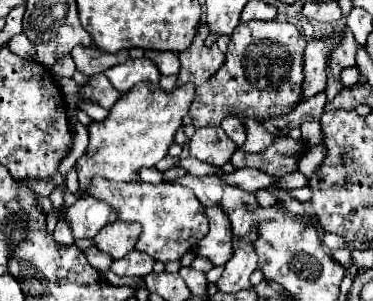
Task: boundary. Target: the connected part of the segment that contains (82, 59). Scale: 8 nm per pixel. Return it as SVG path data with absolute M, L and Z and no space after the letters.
M75 47L71 57L77 65L77 71L91 77L97 73L105 73L115 65L125 63L129 59L129 53L125 49L117 53L105 53L105 51L99 51L97 47Z

